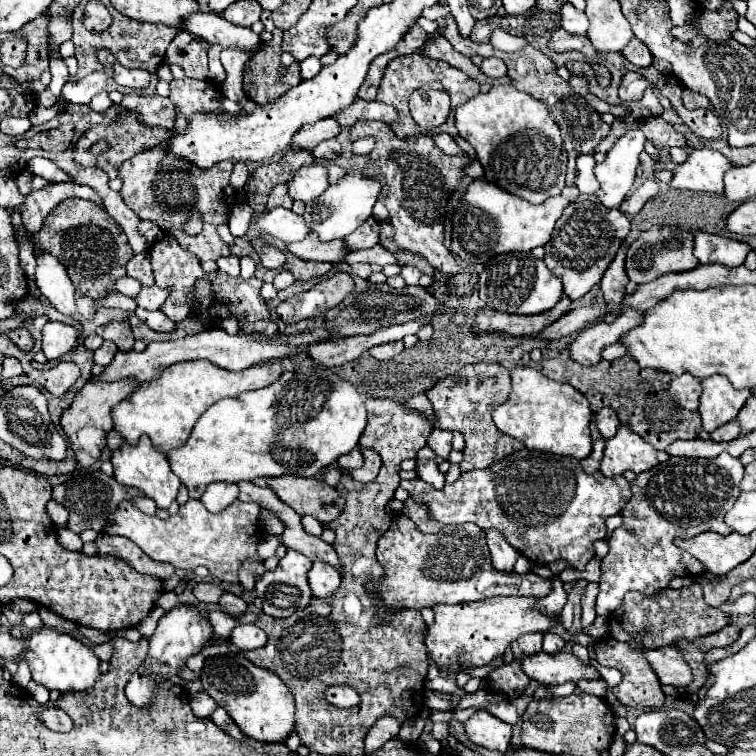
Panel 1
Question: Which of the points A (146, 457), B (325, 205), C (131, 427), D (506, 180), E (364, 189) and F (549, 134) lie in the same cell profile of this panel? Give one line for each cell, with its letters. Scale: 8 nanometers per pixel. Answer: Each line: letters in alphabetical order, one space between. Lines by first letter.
A
B E
C
D F

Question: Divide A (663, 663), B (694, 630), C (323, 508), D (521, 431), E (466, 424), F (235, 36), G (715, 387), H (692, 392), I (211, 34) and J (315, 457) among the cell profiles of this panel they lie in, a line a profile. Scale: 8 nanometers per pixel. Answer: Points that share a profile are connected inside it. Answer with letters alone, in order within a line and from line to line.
A
B
C
D
E
F I
G
H
J

